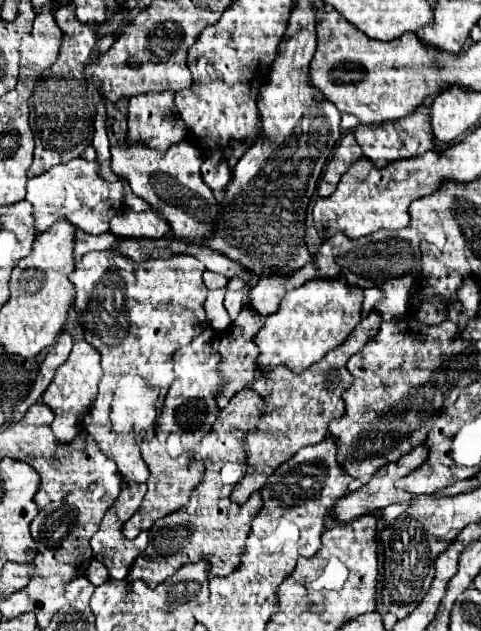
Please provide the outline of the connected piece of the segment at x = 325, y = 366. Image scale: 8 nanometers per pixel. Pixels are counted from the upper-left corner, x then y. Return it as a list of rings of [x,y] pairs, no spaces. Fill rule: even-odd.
[[[370,311],[352,331],[344,345],[336,347],[334,351],[326,353],[316,365],[308,367],[302,373],[288,371],[286,365],[276,365],[272,371],[268,367],[260,367],[256,373],[254,383],[250,385],[258,395],[266,401],[266,415],[260,419],[256,433],[248,437],[248,471],[240,479],[240,485],[232,491],[232,501],[244,503],[256,489],[266,483],[266,477],[272,475],[276,467],[296,455],[298,449],[318,443],[328,435],[328,425],[332,419],[342,417],[344,413],[344,399],[342,393],[352,385],[354,377],[346,369],[346,361],[352,353],[360,351],[360,347],[378,331],[382,317],[378,311]]]

